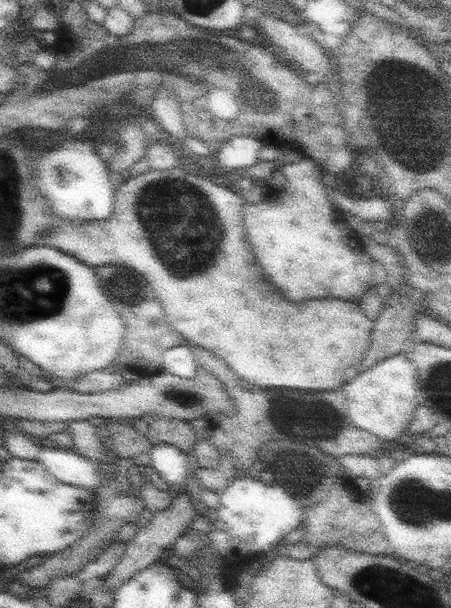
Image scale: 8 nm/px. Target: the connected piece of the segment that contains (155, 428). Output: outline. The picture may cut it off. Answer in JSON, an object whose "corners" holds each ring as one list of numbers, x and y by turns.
{"corners":[[157,416,155,420,149,420,149,432,145,436,153,446,159,442,167,442,167,444,181,448,187,454,191,454,191,450,195,448,195,442,197,442,193,426,183,420,177,420,177,418,171,420,171,418]]}

